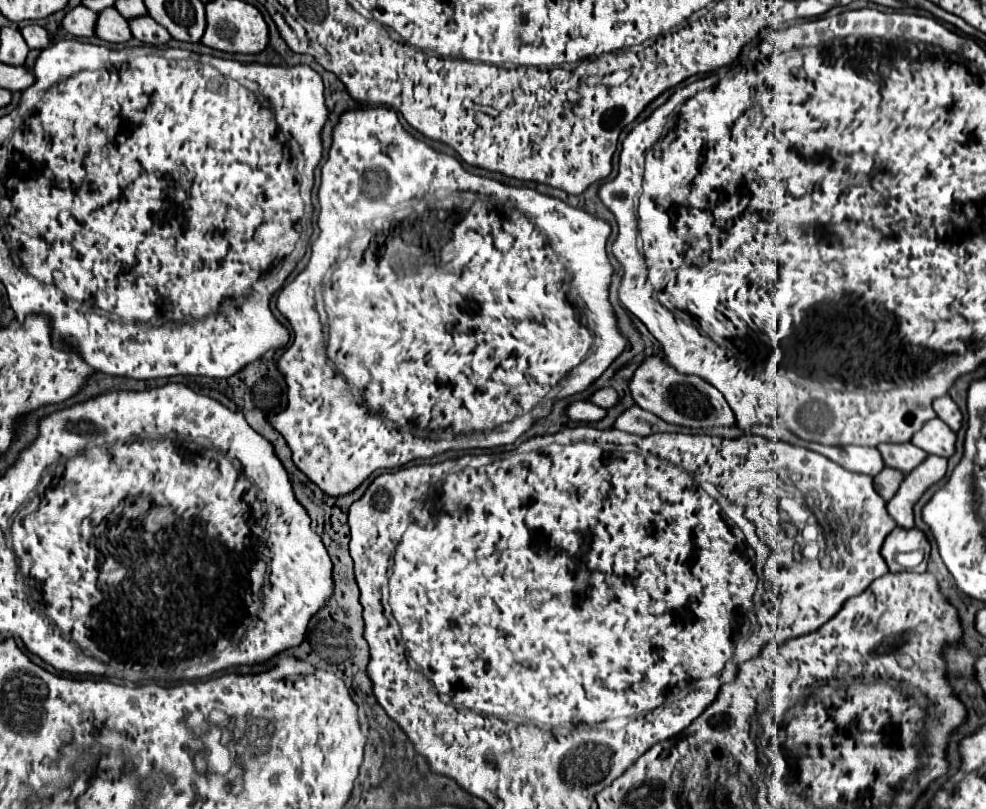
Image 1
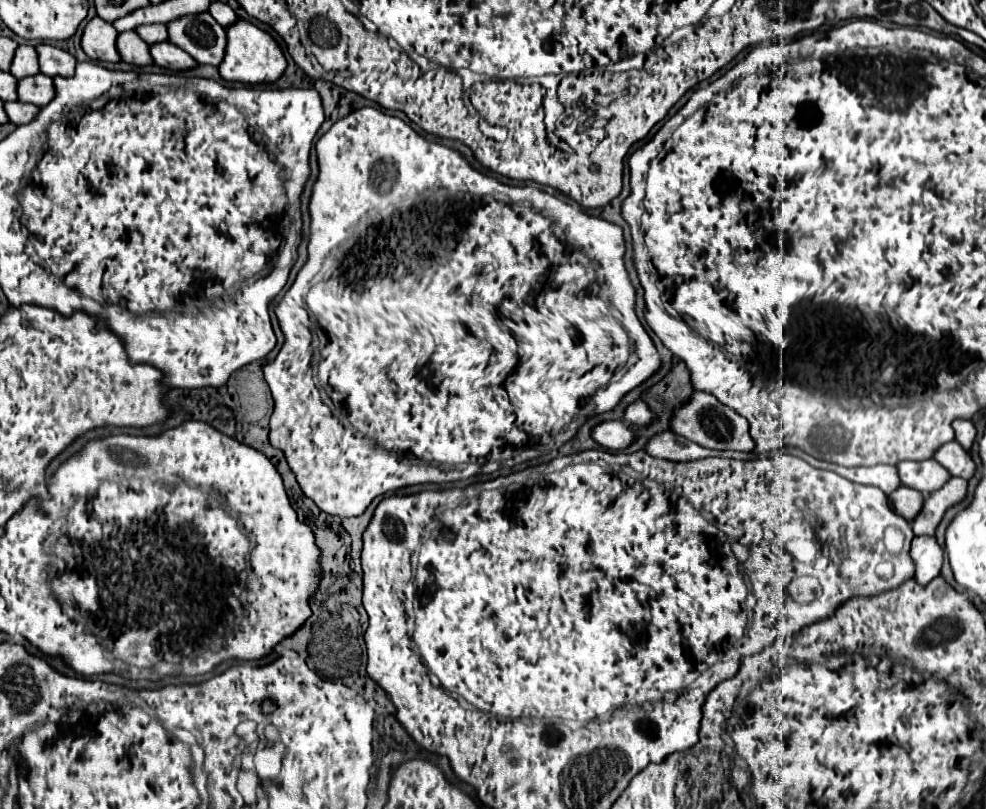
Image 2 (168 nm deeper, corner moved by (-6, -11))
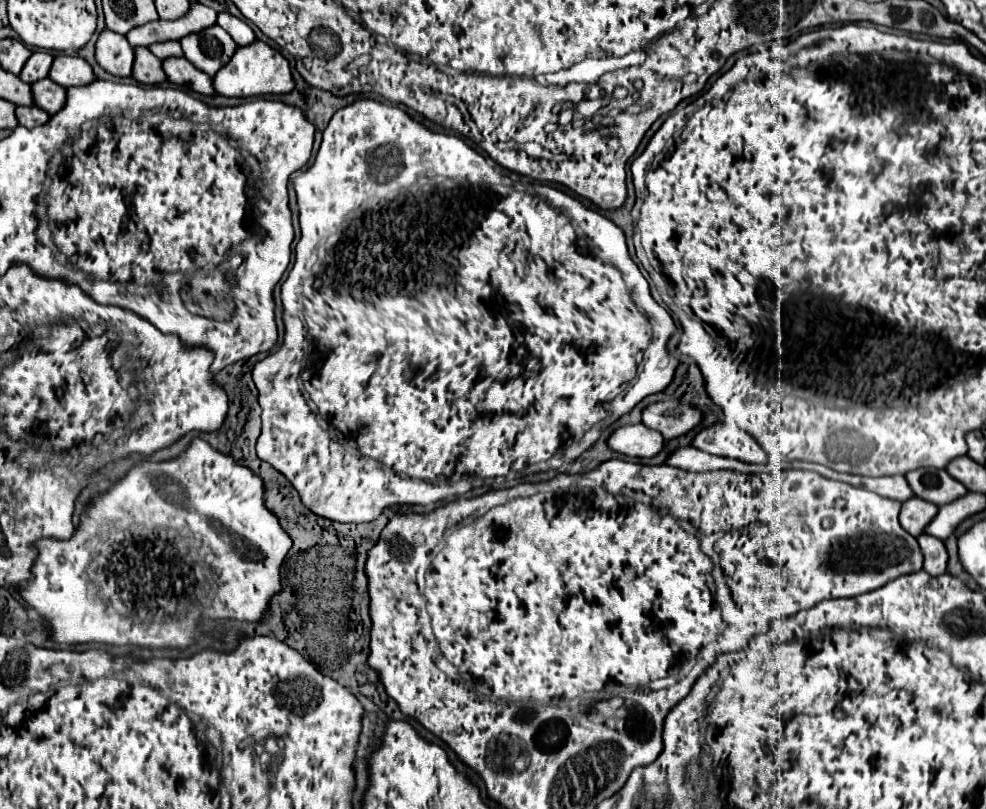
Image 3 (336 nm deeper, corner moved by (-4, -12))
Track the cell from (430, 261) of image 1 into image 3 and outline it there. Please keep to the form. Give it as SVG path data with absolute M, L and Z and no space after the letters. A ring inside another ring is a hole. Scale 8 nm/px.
M357 100L335 112L331 124L323 132L317 160L293 180L293 186L299 204L301 240L295 246L297 262L281 288L285 338L273 354L257 362L253 368L253 382L259 390L259 402L263 408L263 432L257 440L257 456L285 474L299 492L303 504L317 516L337 522L371 522L383 508L409 504L407 500L413 504L433 504L443 500L443 494L447 494L445 498L463 494L459 492L461 486L455 484L465 482L471 474L495 478L505 476L511 470L521 470L533 462L545 462L545 470L561 468L561 464L581 456L613 420L627 414L645 396L661 392L675 374L677 358L665 350L667 338L675 330L673 320L669 312L651 298L647 280L627 252L623 230L601 214L585 208L579 200L551 186L547 194L539 184L535 186L529 182L527 200L527 188L519 192L513 184L501 180L485 156L469 148L459 135L433 132L411 120L411 116L397 106L375 100ZM305 390L331 430L325 430L315 420L315 412L311 412L303 396Z

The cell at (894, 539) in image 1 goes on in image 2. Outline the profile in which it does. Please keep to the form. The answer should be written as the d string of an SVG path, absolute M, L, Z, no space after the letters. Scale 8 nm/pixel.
M915 537L911 543L911 557L917 563L915 579L921 585L927 585L939 575L943 565L943 549L937 545L935 537Z

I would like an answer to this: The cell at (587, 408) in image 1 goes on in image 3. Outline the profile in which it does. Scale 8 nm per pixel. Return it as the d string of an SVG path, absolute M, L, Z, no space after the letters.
M635 424L635 426L621 426L617 428L609 440L607 446L613 452L631 456L631 458L649 458L655 456L661 446L663 446L663 436L655 430L649 430L643 424Z

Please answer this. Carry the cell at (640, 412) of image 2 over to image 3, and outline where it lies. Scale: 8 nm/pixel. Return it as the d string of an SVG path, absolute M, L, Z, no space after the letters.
M677 400L655 402L643 410L643 424L663 434L665 440L671 440L689 432L699 422L701 422L701 412Z

